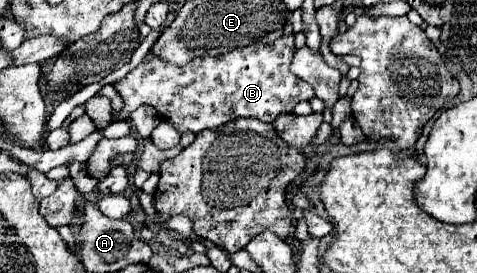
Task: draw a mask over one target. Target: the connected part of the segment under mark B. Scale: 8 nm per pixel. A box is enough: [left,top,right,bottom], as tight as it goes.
[115,35,315,133]

